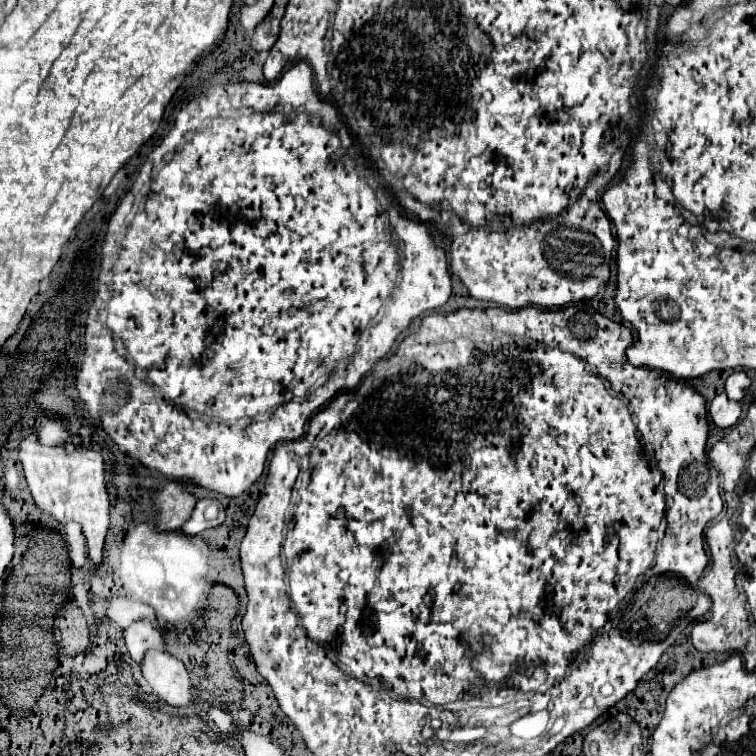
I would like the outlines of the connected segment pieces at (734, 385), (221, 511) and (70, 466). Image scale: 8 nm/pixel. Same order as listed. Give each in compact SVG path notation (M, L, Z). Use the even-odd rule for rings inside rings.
M736 371L726 379L726 395L734 401L742 401L748 387L750 387L750 377L744 371Z
M200 499L196 503L192 517L186 521L184 527L180 527L180 531L184 531L186 535L198 535L206 529L220 527L224 521L226 521L226 507L220 501Z
M32 431L20 441L20 461L24 465L28 487L34 495L36 505L58 519L62 525L68 521L78 521L84 529L90 561L94 565L102 559L102 543L108 531L110 519L110 497L104 479L104 459L98 451L72 451L68 453L60 445L42 445L38 433Z

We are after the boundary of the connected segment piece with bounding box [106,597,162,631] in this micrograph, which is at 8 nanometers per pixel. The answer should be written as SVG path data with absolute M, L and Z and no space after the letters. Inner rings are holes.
M114 597L114 599L110 599L106 617L108 617L110 621L114 621L116 625L120 625L120 627L130 627L130 625L132 625L134 621L138 621L138 619L148 619L154 629L162 631L162 625L158 623L152 607L148 607L148 605L144 605L144 603L130 601L130 599L126 599L126 597Z

